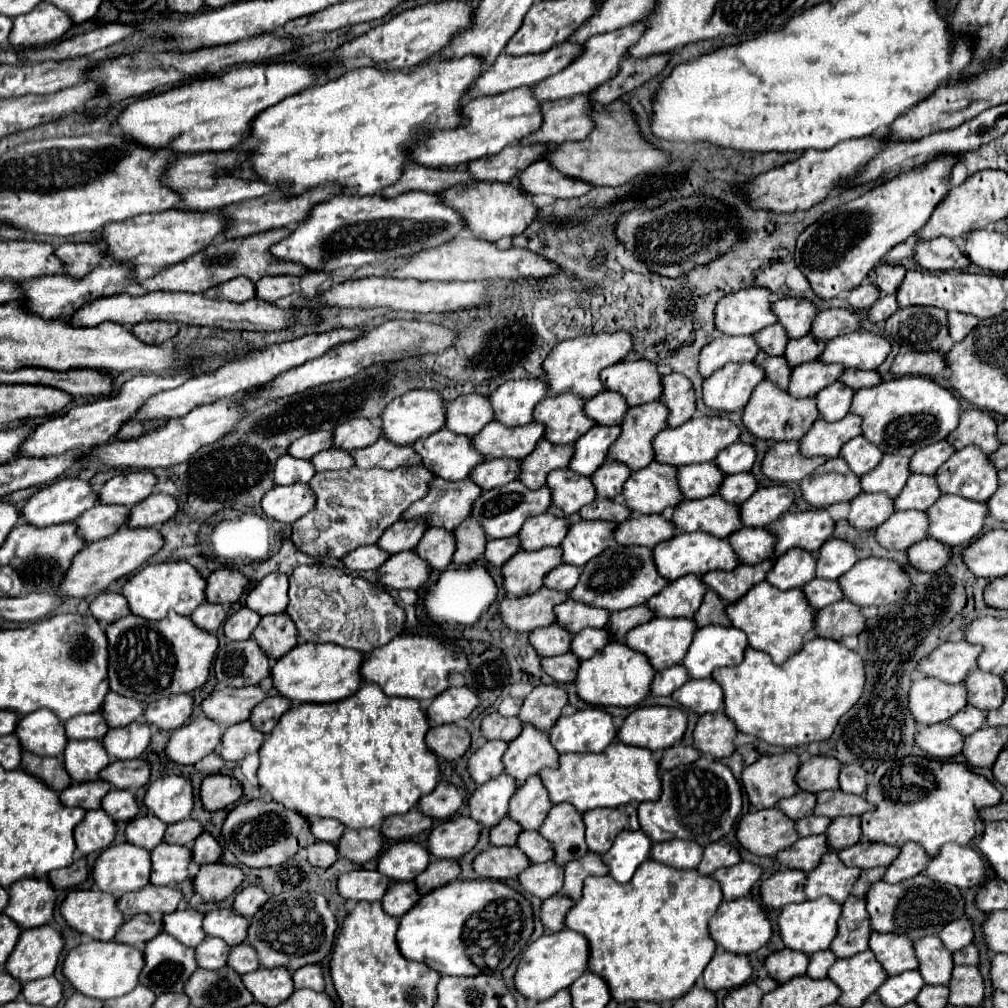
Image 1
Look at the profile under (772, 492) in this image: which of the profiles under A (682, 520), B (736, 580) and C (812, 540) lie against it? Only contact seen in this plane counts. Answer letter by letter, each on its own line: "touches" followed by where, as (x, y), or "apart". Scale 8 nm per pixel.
A: touches (740, 515)
B: apart
C: touches (780, 517)

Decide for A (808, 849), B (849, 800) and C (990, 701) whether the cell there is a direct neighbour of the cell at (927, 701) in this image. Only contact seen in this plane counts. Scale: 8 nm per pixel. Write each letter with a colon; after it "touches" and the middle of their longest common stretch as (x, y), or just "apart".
A: apart
B: apart
C: touches (967, 692)

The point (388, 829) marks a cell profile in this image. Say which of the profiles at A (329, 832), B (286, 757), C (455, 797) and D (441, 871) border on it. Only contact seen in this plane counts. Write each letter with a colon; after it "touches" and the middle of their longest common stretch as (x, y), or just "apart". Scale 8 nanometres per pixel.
A: apart
B: touches (396, 814)
C: touches (426, 815)
D: apart

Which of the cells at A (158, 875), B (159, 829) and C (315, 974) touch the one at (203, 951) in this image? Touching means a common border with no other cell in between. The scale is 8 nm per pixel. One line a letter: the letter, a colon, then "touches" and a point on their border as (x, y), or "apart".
A: apart
B: apart
C: apart

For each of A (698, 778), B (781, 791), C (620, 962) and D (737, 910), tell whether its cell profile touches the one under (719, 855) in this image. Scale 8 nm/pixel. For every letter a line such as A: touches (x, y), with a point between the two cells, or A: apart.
A: touches (712, 842)
B: apart
C: touches (702, 873)
D: apart

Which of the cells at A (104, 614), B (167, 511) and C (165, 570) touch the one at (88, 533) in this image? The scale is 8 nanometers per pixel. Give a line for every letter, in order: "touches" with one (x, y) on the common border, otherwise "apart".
A: apart
B: touches (129, 515)
C: apart

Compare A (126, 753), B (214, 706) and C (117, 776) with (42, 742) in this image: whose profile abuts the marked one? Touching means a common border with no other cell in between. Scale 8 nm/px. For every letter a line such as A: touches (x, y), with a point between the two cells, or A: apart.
A: apart
B: apart
C: apart

